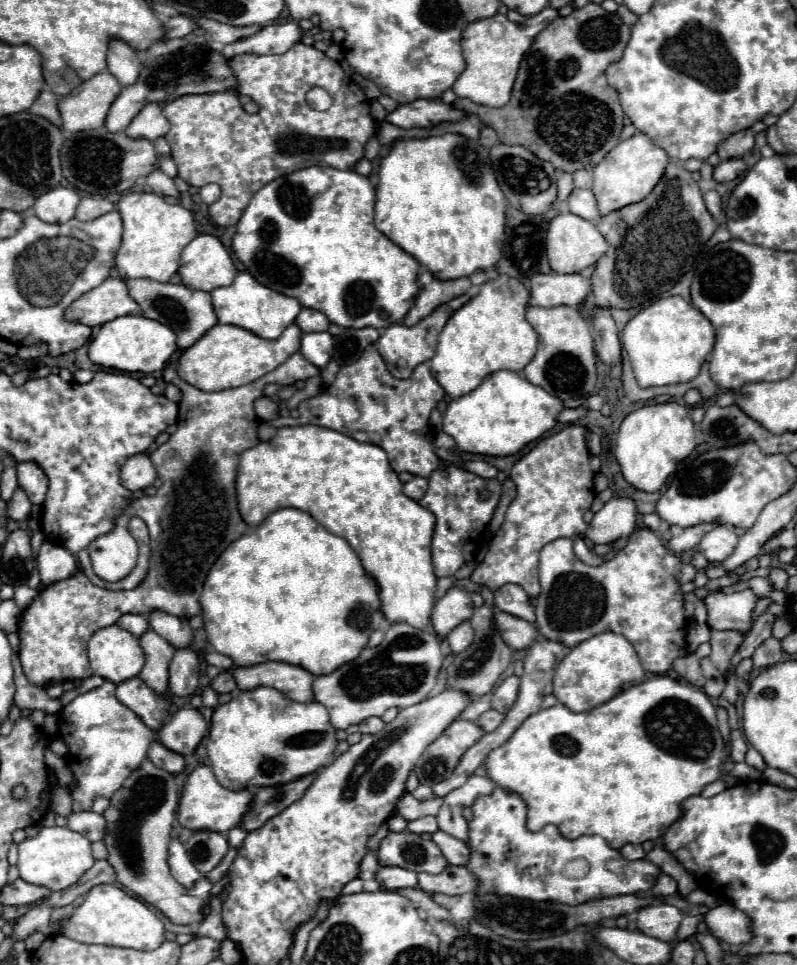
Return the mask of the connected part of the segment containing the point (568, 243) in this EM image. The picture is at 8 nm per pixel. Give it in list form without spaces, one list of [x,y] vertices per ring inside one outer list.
[[[562,213],[550,221],[546,235],[546,255],[554,273],[580,273],[582,269],[594,265],[606,251],[608,243],[592,221],[586,221],[572,213]]]

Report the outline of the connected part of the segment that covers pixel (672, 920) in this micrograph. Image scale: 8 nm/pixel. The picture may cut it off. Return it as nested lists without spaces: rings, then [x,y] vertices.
[[[662,901],[662,903],[652,903],[652,905],[642,907],[636,913],[636,925],[648,937],[672,941],[676,937],[682,917],[684,915],[680,909]]]

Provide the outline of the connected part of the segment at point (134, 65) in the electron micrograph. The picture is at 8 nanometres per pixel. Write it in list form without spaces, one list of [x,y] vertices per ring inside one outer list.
[[[114,39],[108,49],[108,71],[118,79],[122,87],[136,83],[140,75],[140,61],[136,51],[130,49],[124,41]]]

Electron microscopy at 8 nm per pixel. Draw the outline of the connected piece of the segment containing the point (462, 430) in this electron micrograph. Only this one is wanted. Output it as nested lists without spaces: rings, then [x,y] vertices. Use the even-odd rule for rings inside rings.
[[[496,371],[474,391],[452,399],[444,411],[444,433],[448,433],[462,451],[504,457],[514,455],[530,441],[542,437],[556,425],[556,415],[564,409],[562,401],[548,395],[542,387],[528,383],[516,371]]]

